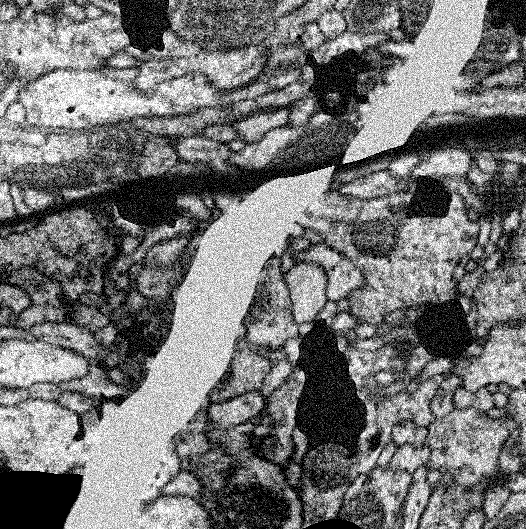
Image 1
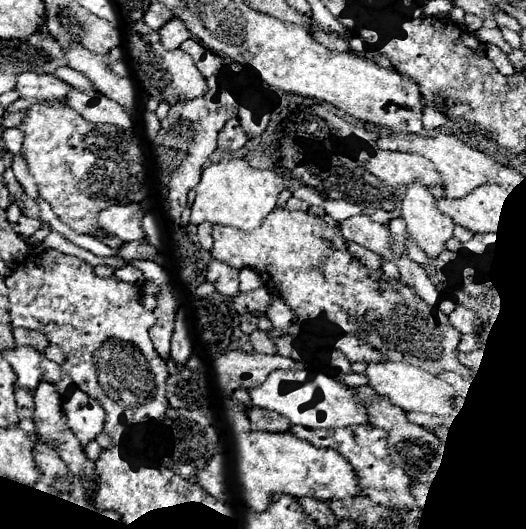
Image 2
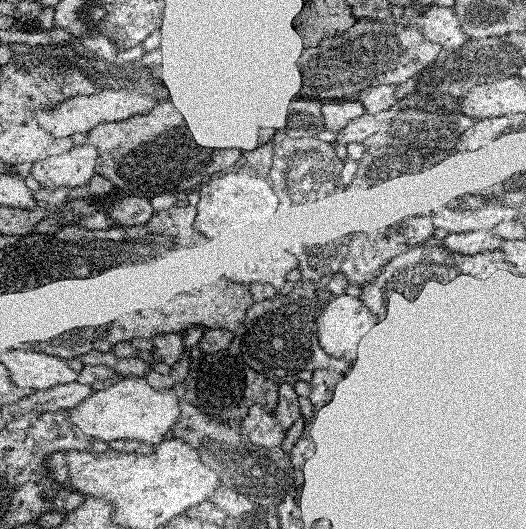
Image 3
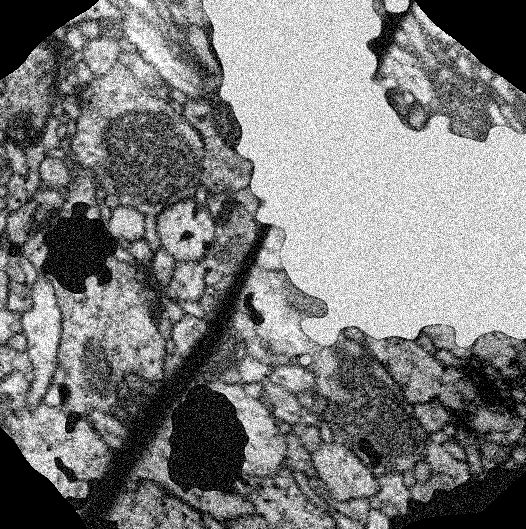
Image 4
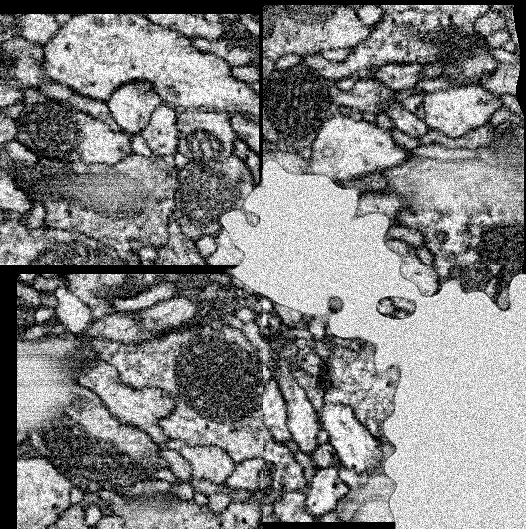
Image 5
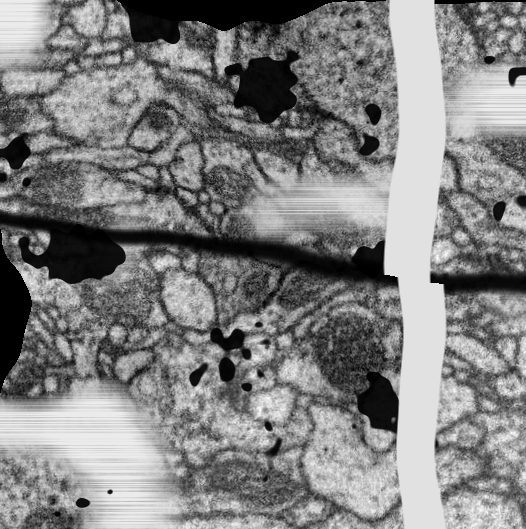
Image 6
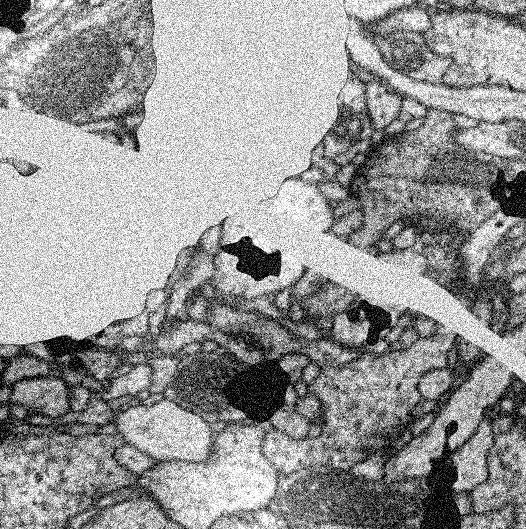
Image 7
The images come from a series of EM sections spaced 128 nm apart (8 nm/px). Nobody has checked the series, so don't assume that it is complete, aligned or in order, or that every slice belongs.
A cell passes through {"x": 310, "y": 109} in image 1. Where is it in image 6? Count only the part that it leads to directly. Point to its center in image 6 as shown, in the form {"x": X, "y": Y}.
{"x": 159, "y": 123}

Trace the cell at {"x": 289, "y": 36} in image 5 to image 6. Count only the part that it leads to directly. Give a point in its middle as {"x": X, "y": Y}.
{"x": 303, "y": 290}

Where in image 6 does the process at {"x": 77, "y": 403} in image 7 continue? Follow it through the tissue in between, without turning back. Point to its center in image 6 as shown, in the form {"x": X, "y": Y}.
{"x": 507, "y": 346}

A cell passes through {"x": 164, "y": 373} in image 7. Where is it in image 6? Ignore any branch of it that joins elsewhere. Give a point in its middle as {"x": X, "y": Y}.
{"x": 392, "y": 340}

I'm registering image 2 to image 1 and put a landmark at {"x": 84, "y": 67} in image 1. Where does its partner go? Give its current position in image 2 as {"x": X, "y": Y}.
{"x": 385, "y": 68}

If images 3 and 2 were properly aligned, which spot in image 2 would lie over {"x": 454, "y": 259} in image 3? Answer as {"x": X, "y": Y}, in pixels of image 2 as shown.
{"x": 83, "y": 114}

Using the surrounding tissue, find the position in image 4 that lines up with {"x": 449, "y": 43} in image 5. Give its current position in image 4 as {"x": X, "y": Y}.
{"x": 375, "y": 404}

